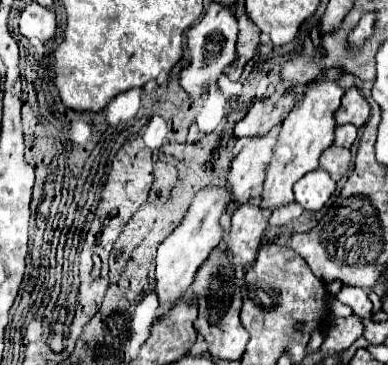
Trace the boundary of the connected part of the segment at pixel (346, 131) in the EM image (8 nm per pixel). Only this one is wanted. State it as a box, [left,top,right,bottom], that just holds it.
[335,125,357,147]

